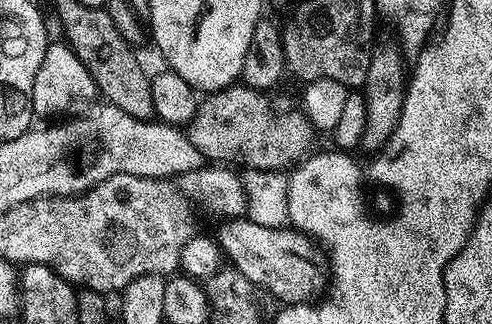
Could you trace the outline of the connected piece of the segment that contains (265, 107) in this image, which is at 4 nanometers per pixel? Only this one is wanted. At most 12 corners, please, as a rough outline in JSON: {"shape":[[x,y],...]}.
{"shape":[[241,84],[207,93],[188,123],[214,164],[279,171],[316,131]]}

